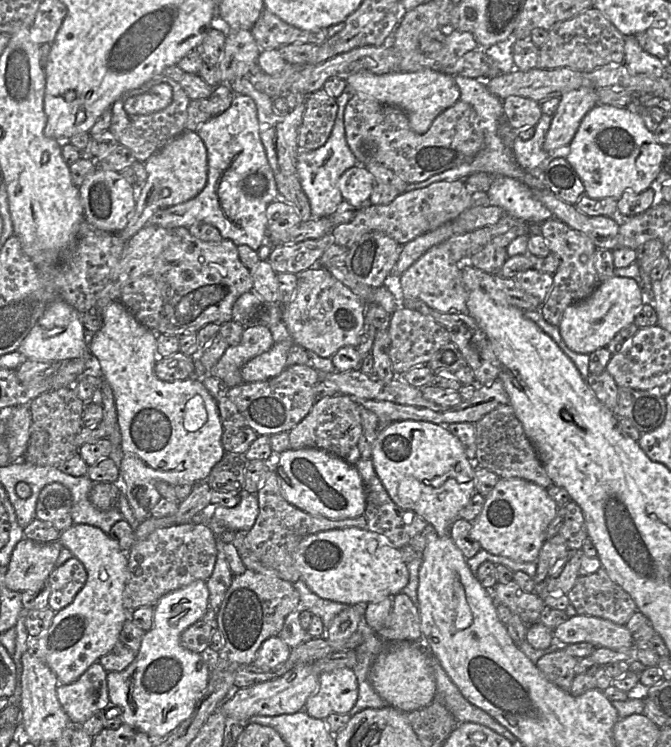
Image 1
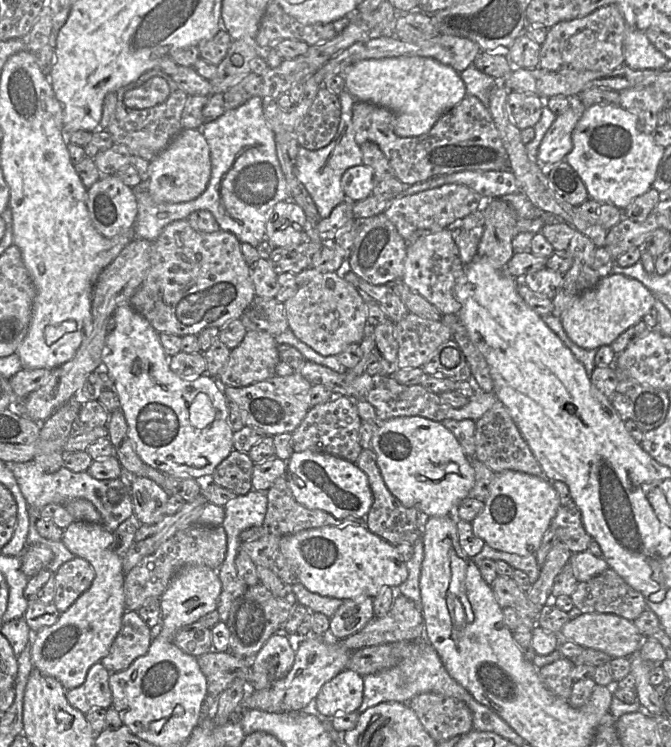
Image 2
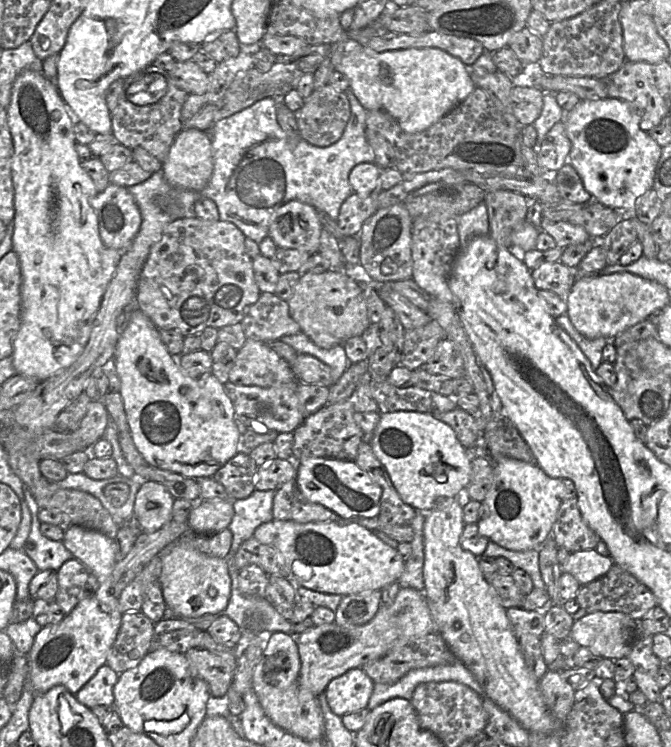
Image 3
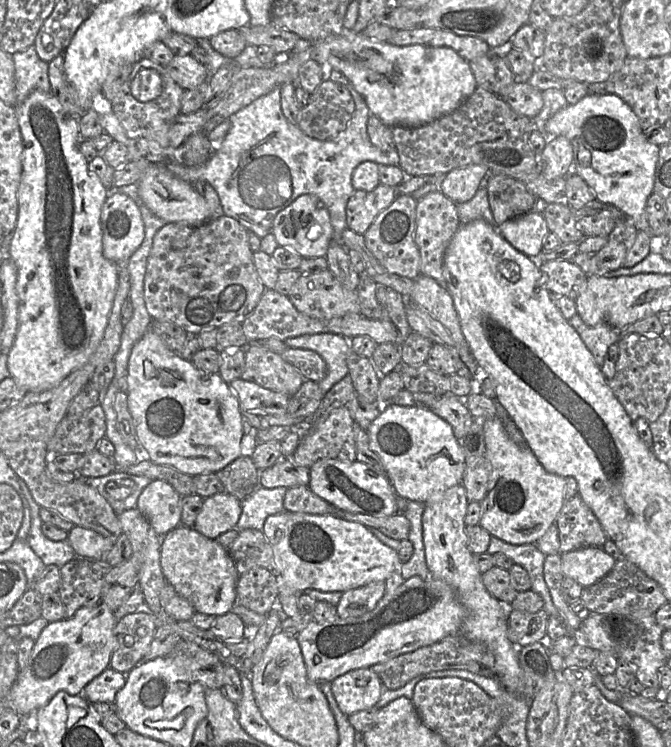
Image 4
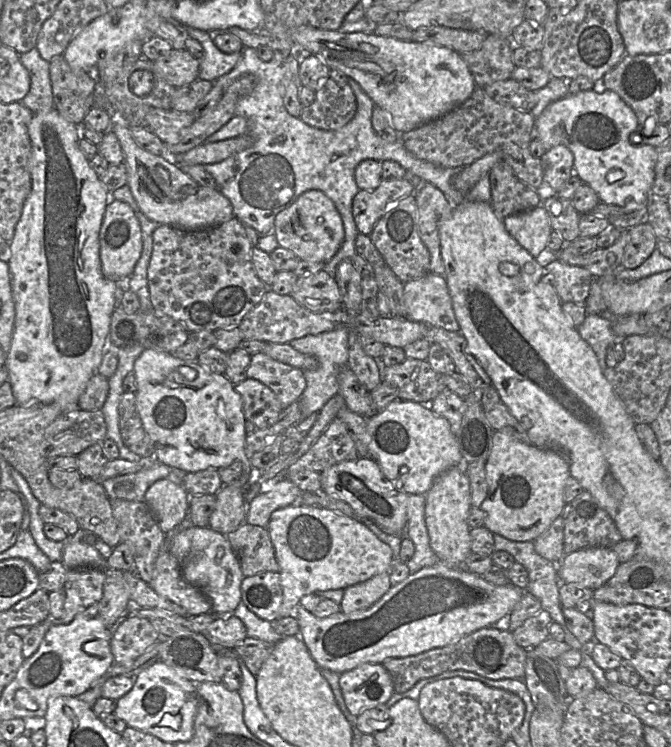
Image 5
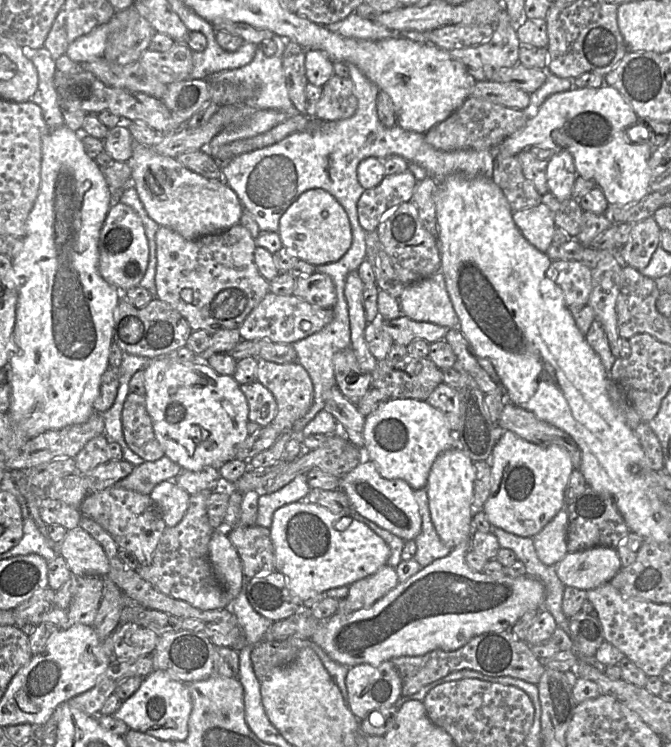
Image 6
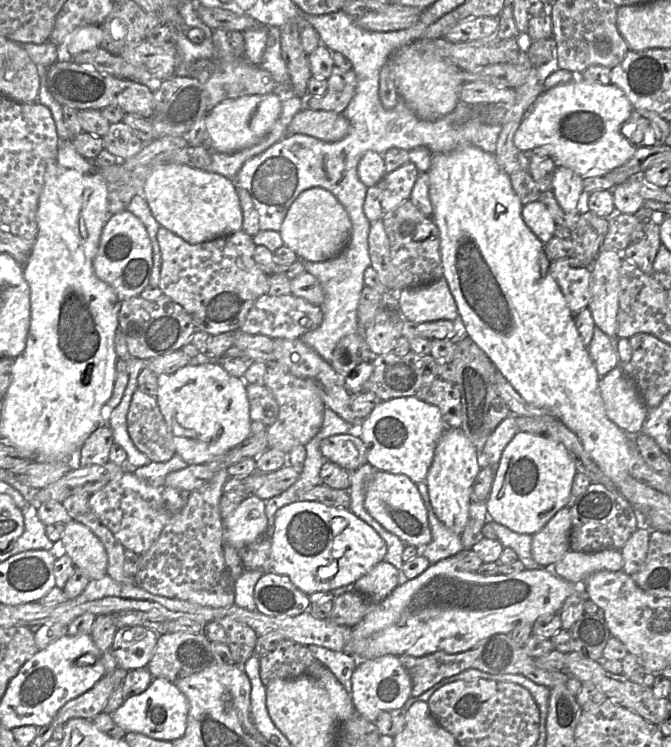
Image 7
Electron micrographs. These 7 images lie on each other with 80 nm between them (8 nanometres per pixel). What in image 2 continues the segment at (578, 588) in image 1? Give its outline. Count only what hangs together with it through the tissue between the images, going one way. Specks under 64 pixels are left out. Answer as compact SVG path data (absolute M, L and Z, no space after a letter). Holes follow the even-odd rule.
M610 567L588 581L578 582L577 588L570 596L573 604L582 613L612 613L634 621L648 609L642 593L632 588Z

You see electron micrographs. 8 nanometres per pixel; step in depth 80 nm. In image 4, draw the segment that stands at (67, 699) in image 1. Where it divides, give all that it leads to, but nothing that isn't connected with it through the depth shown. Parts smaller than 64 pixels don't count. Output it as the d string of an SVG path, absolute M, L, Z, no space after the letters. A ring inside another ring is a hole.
M108 667L84 687L81 695L91 704L114 703L117 692L125 683L126 674Z

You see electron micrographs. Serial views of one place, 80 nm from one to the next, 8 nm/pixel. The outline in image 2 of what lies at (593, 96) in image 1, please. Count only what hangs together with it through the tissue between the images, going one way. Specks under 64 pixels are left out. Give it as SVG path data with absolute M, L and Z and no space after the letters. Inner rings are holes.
M578 95L567 97L569 97L569 106L557 115L539 146L537 158L541 165L552 166L565 160L573 148L572 132L586 106Z

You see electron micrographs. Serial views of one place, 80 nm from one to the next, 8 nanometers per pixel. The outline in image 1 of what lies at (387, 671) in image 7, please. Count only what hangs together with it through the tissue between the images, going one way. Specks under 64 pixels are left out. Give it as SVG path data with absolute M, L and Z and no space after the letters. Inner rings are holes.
M351 668L323 672L317 689L306 701L305 711L322 720L331 714L346 714L355 705L358 694L358 680Z

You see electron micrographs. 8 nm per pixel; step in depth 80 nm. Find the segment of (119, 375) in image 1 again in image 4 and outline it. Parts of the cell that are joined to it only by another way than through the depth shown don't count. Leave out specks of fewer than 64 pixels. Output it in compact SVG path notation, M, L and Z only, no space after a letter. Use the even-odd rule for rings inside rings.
M148 329L143 337L132 348L127 368L127 382L128 390L126 394L128 409L135 424L139 441L138 453L140 456L146 455L147 458L155 464L170 466L184 474L196 476L204 473L217 473L244 454L242 415L238 398L230 388L230 385L227 384L218 373L207 374L200 371L191 363L191 361L185 360L181 358L180 355L169 350L161 338L151 329ZM153 480L137 501L137 509L160 536L181 525L182 496L166 481Z

